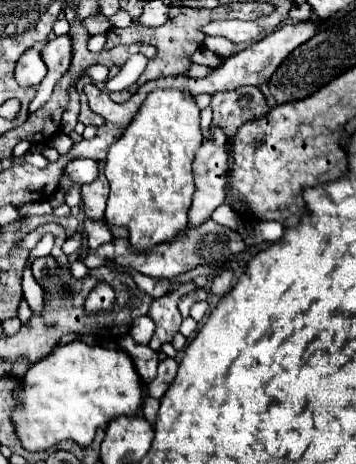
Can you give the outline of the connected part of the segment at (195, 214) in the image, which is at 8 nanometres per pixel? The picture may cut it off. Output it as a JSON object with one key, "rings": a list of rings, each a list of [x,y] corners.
{"rings":[[[209,130],[209,140],[197,150],[195,154],[195,194],[193,194],[193,204],[189,210],[189,228],[201,226],[205,220],[211,218],[211,212],[225,202],[225,172],[227,172],[227,154],[223,150],[225,138],[223,130]]]}

